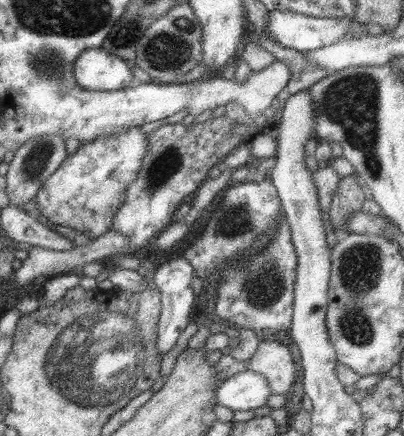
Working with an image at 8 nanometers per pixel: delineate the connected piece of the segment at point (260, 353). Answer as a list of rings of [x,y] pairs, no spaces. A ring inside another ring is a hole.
[[[260,339],[248,362],[252,372],[265,378],[271,394],[286,394],[295,382],[296,366],[288,347],[280,342]]]

